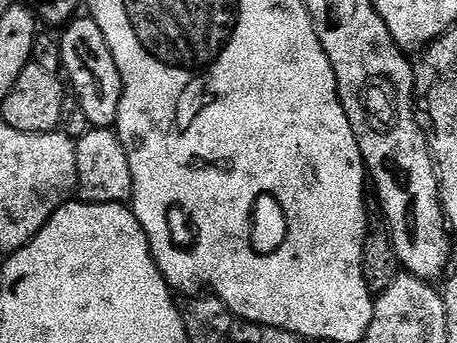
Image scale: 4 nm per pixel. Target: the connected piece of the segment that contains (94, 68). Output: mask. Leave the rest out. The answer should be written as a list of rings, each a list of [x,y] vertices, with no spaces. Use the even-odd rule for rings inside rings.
[[[90,16],[80,17],[73,17],[72,21],[63,27],[64,35],[59,35],[60,65],[63,73],[68,73],[67,85],[82,112],[86,112],[89,127],[112,128],[116,124],[122,96],[118,64],[114,64],[114,56],[106,44],[106,36],[102,36],[102,28],[98,28],[98,24]]]

